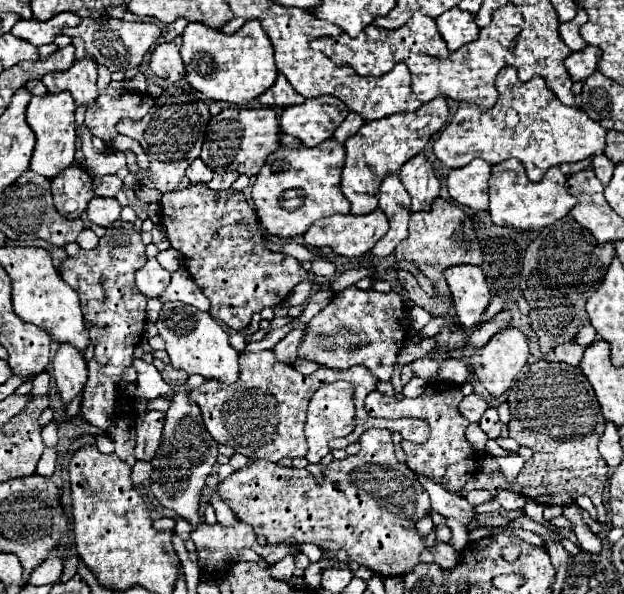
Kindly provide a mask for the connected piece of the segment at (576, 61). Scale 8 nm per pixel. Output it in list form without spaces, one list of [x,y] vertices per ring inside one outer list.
[[[586,46],[580,52],[574,52],[566,58],[566,70],[572,78],[572,82],[584,82],[590,74],[598,70],[600,62],[600,50],[594,46]]]

